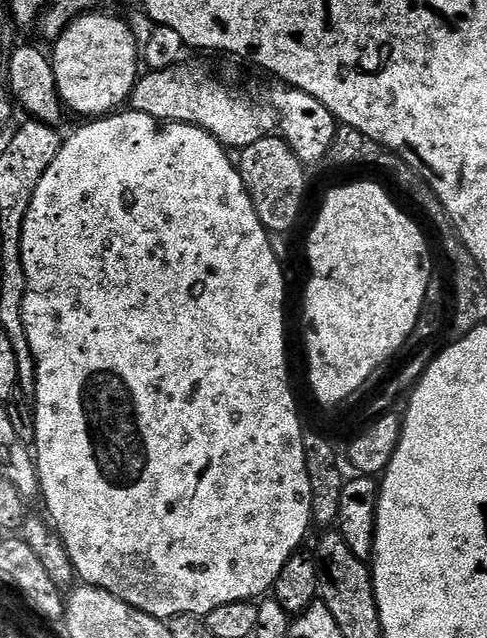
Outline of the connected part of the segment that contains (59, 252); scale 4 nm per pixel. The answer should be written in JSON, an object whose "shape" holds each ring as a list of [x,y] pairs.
{"shape":[[[115,111],[107,116],[87,120],[71,137],[62,142],[56,159],[52,159],[52,167],[44,171],[44,179],[40,179],[40,187],[36,187],[36,195],[32,195],[32,207],[28,207],[28,215],[24,219],[24,235],[22,236],[22,262],[26,272],[26,294],[22,318],[28,335],[30,350],[34,356],[34,392],[32,394],[32,416],[34,419],[34,443],[32,452],[38,466],[38,488],[40,501],[46,504],[50,512],[50,521],[58,528],[62,536],[61,548],[72,561],[77,580],[84,585],[108,591],[116,595],[116,599],[124,599],[132,607],[144,611],[159,619],[169,619],[180,615],[192,615],[205,618],[207,613],[216,611],[216,607],[224,607],[224,603],[237,601],[254,601],[269,594],[276,583],[276,575],[284,571],[284,563],[293,553],[303,548],[302,540],[306,532],[312,529],[312,483],[308,479],[306,466],[306,448],[302,442],[304,426],[298,418],[298,405],[294,402],[294,393],[290,390],[290,373],[286,370],[286,277],[282,274],[282,265],[274,254],[271,234],[260,223],[256,215],[256,207],[252,207],[252,199],[244,187],[244,179],[238,174],[238,166],[232,160],[226,146],[203,131],[197,125],[185,125],[175,121],[157,121],[152,115],[140,115],[133,111]]]}

